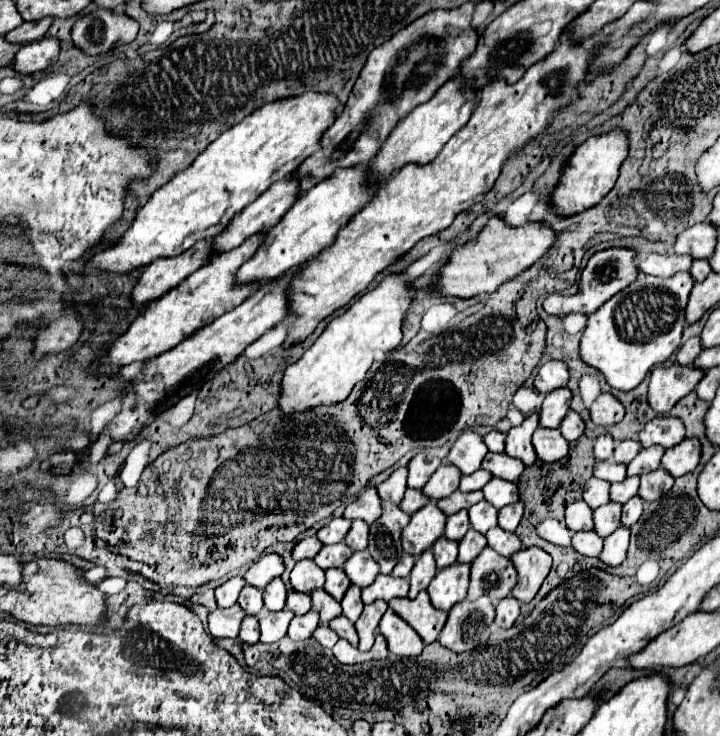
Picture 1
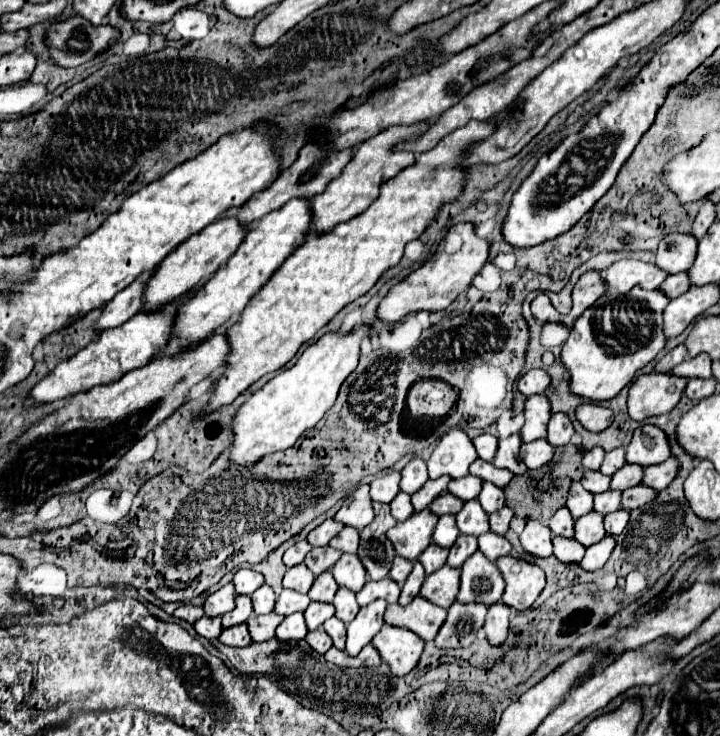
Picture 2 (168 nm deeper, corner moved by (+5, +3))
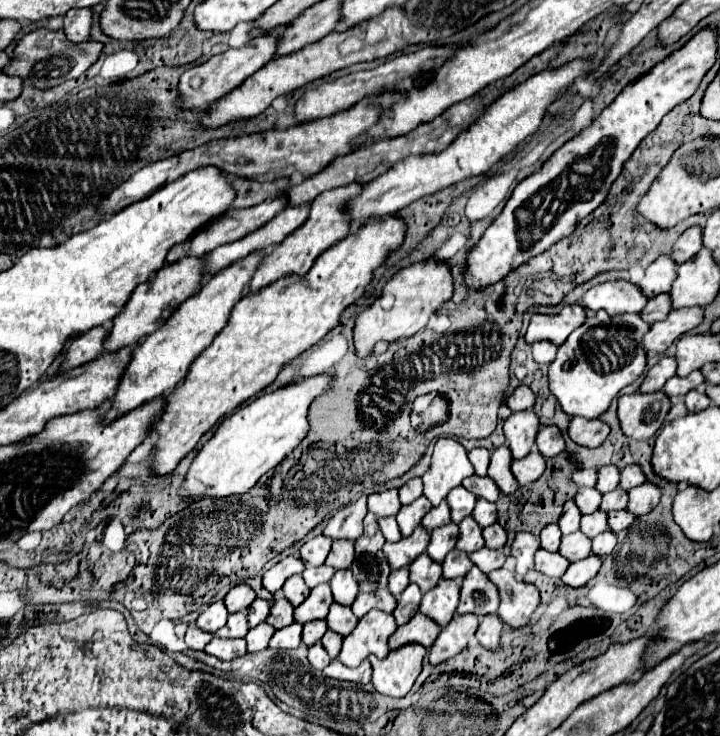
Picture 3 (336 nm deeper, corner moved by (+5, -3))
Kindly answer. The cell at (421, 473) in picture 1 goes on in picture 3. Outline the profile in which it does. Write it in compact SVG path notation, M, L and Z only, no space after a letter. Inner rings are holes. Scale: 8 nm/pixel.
M410 479L402 489L400 489L400 503L402 505L410 505L412 501L416 501L422 495L422 479Z

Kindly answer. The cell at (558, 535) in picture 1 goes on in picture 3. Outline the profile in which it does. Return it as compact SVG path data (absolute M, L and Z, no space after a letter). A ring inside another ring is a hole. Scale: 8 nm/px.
M516 533L516 539L512 543L512 551L510 555L516 557L516 575L518 579L522 579L532 567L534 567L534 553L540 549L538 545L538 537L534 537L532 533Z

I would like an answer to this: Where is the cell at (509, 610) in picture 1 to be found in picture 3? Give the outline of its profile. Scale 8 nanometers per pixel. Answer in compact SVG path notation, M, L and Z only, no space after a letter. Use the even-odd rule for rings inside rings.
M486 615L486 617L480 619L476 639L480 641L482 647L496 649L498 641L500 641L500 631L502 631L502 621L498 621L496 615Z

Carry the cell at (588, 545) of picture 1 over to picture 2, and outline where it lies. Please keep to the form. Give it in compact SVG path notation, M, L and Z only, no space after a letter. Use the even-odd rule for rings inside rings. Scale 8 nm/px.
M554 535L554 557L564 563L580 563L586 553L586 547L578 543L574 537L566 539L562 535Z

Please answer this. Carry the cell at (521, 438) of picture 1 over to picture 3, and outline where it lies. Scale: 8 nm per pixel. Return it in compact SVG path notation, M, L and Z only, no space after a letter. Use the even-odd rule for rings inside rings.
M506 445L498 447L492 457L490 457L490 467L488 467L488 477L498 485L502 495L512 495L518 489L518 483L514 481L514 475L510 473L510 449Z

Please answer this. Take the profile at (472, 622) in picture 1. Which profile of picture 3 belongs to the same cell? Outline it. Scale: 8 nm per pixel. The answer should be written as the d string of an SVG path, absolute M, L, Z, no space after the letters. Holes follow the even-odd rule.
M456 615L446 627L442 627L440 635L432 643L430 653L428 653L428 661L432 665L438 665L438 663L454 657L474 637L476 629L478 629L478 617L474 617L474 615Z

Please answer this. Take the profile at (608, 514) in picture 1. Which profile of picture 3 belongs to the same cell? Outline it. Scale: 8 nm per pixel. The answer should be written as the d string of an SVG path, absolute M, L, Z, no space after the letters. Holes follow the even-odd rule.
M570 533L566 537L560 539L560 547L558 547L558 553L562 557L566 557L570 563L574 561L580 561L580 559L586 559L590 555L590 539L588 537L582 537L582 533Z

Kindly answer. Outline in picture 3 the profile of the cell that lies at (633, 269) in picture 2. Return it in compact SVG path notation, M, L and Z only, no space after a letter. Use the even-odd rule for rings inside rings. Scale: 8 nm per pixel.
M608 281L596 285L580 299L580 305L586 311L596 313L604 309L610 317L622 313L640 313L646 303L648 299L642 299L642 293L638 293L638 285L632 285L630 281Z

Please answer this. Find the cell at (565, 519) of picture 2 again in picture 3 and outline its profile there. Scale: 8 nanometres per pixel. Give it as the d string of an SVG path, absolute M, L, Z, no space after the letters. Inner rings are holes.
M556 523L552 525L546 525L542 531L540 531L540 547L546 549L546 551L558 551L558 541L560 541L562 533L558 529Z

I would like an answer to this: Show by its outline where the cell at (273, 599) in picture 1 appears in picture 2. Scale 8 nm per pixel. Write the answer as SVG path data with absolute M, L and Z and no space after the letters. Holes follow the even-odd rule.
M262 585L258 591L252 593L252 603L254 603L254 613L272 613L274 611L274 589L270 585Z

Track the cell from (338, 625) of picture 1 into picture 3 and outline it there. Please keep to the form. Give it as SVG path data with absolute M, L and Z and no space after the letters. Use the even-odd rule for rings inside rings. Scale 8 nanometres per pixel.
M326 631L324 637L322 637L322 647L326 649L326 653L332 659L336 659L338 657L338 649L342 647L342 637L338 633L334 633L334 631Z

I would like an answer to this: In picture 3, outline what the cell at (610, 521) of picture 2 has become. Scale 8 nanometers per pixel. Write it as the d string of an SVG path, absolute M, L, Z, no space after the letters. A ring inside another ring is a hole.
M606 531L606 533L592 539L592 551L590 553L596 555L596 557L604 557L614 549L614 545L616 545L616 535Z

